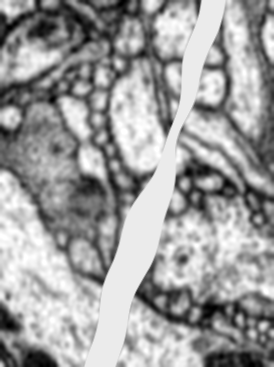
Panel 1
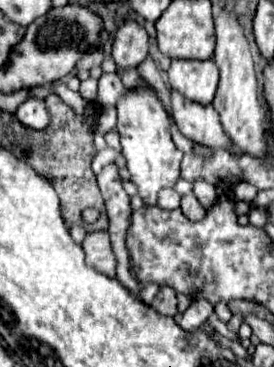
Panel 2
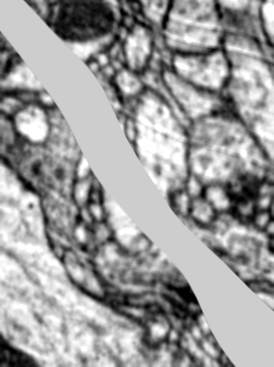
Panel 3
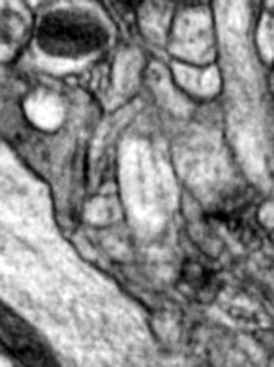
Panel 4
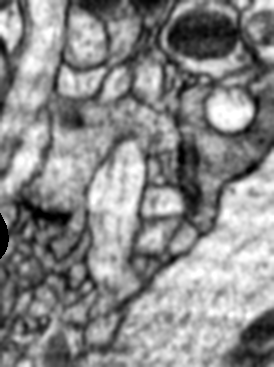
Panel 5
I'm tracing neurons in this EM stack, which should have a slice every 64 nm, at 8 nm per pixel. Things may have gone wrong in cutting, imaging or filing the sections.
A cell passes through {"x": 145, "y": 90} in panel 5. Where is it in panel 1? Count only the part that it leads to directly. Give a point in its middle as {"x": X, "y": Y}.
{"x": 130, "y": 41}

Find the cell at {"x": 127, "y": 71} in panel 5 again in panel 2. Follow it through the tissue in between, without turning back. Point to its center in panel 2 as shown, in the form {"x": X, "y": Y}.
{"x": 201, "y": 122}

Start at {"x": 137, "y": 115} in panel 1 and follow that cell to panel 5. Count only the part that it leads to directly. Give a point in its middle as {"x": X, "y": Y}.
{"x": 112, "y": 201}

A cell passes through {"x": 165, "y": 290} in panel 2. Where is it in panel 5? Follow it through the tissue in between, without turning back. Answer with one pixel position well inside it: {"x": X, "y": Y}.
{"x": 99, "y": 332}

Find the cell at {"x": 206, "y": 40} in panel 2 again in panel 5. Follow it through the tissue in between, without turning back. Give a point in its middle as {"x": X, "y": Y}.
{"x": 86, "y": 41}

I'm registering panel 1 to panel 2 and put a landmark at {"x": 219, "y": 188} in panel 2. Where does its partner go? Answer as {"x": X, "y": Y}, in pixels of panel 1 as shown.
{"x": 230, "y": 193}

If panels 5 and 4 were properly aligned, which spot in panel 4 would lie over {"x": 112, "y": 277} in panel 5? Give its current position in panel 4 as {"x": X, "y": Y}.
{"x": 156, "y": 281}

